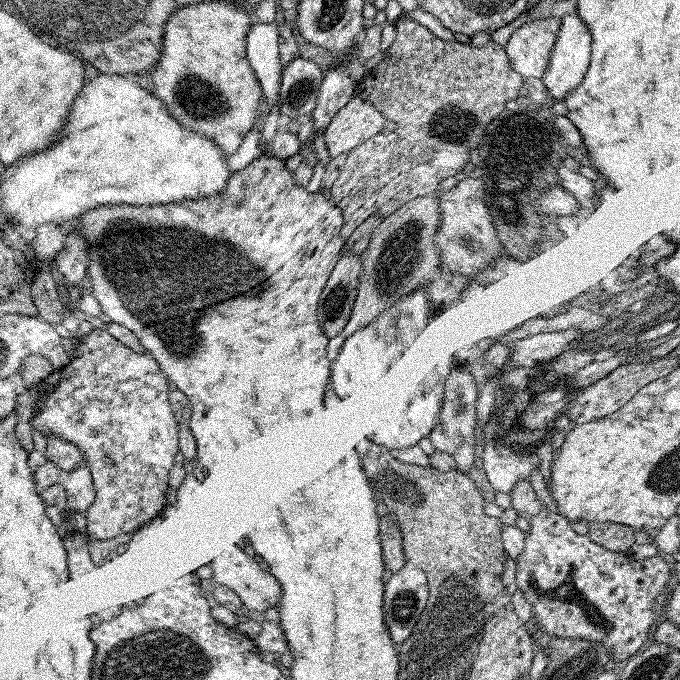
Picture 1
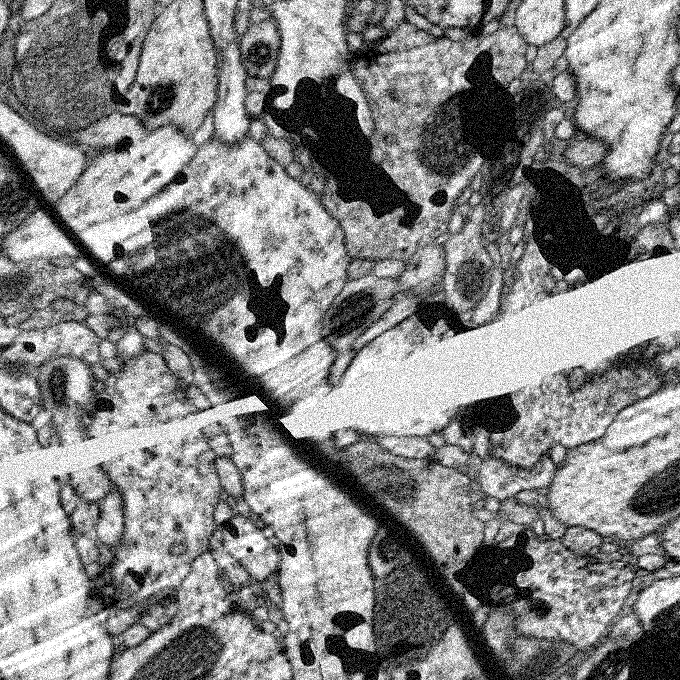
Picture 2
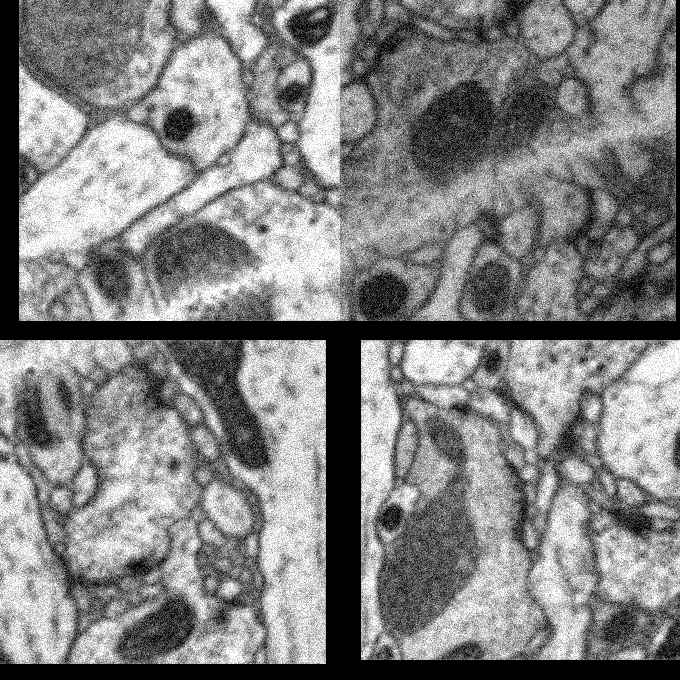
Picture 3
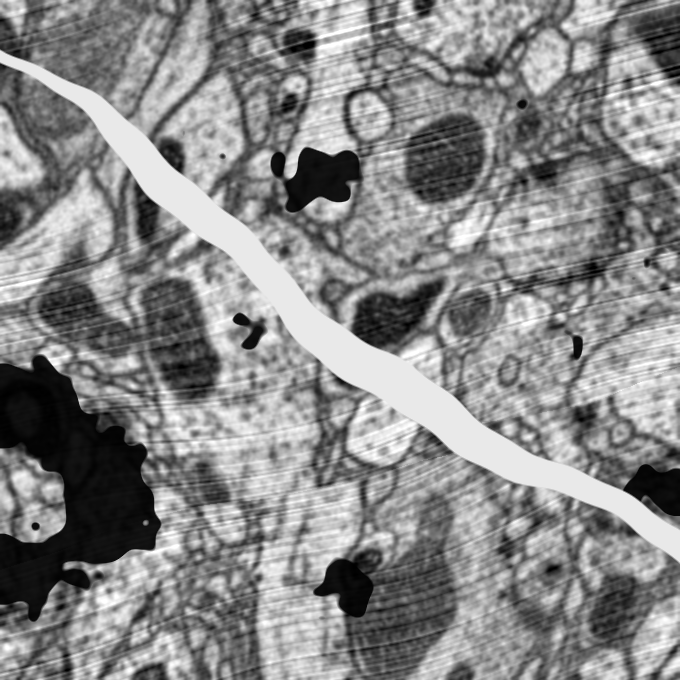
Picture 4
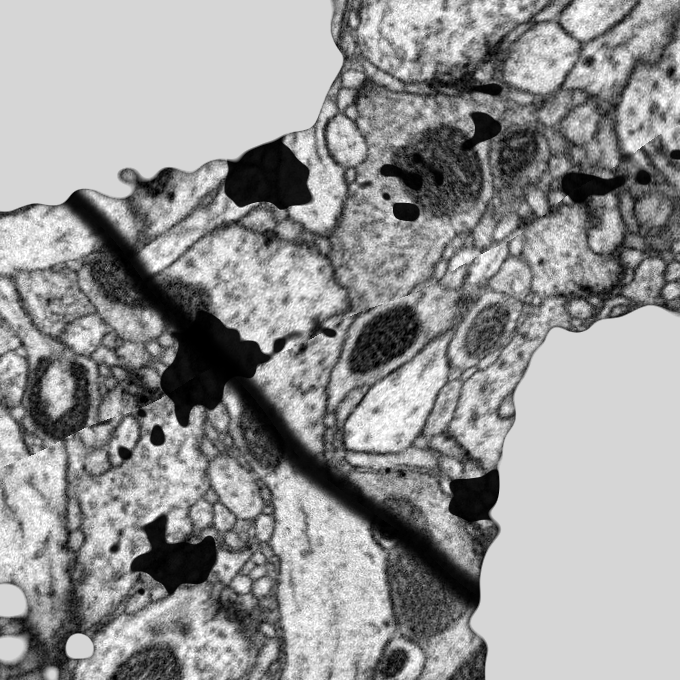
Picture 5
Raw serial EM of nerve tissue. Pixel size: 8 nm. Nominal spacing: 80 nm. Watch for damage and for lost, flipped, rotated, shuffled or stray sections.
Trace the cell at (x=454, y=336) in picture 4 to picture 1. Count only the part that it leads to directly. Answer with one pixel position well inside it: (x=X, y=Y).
(x=467, y=233)

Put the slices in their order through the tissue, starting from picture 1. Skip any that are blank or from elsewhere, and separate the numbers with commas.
1, 2, 3, 5, 4

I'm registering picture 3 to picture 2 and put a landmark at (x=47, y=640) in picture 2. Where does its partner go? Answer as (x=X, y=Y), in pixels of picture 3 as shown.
(x=19, y=603)

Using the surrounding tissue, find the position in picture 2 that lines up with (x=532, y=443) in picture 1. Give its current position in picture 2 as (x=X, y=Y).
(x=528, y=456)

